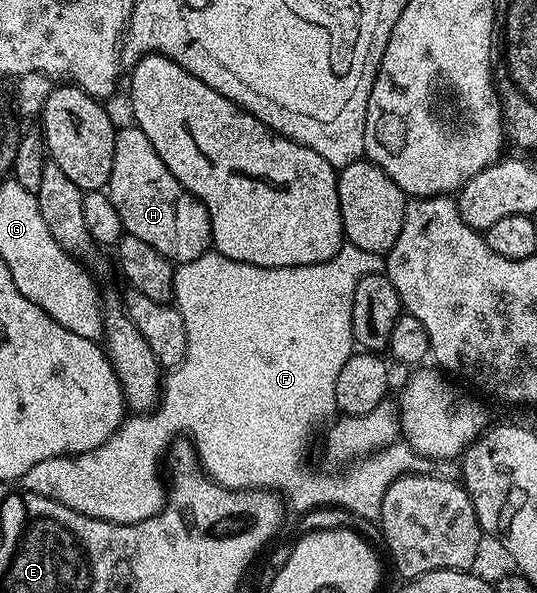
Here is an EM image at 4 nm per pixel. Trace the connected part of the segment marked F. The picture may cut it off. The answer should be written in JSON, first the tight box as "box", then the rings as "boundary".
{"box":[23,242,461,523],"boundary":[[[346,242],[337,250],[337,255],[322,263],[307,265],[306,267],[260,267],[243,261],[231,261],[231,257],[223,257],[215,249],[206,251],[205,254],[196,257],[193,261],[180,264],[173,273],[173,299],[179,314],[187,325],[187,353],[178,367],[172,368],[164,376],[161,401],[156,408],[148,413],[137,413],[128,421],[118,427],[116,433],[103,445],[99,445],[93,451],[85,451],[81,455],[60,455],[51,457],[47,461],[39,461],[35,469],[25,474],[23,480],[24,490],[33,491],[37,495],[47,497],[51,501],[59,501],[59,505],[67,505],[67,509],[75,509],[92,519],[102,519],[108,523],[138,523],[149,519],[155,513],[159,513],[165,506],[167,483],[163,478],[163,456],[168,452],[169,444],[178,437],[188,437],[197,452],[202,468],[206,475],[214,483],[229,487],[233,491],[255,491],[268,489],[279,493],[293,511],[309,511],[312,507],[346,507],[353,515],[361,519],[380,520],[383,509],[383,493],[399,477],[404,475],[437,475],[441,479],[454,481],[461,478],[460,462],[452,459],[428,459],[418,451],[413,450],[408,443],[398,441],[382,451],[374,451],[372,455],[352,464],[342,475],[320,475],[317,471],[308,471],[305,468],[305,450],[309,447],[309,431],[313,431],[321,422],[324,424],[337,411],[335,401],[335,381],[339,381],[339,372],[343,365],[355,353],[353,342],[353,326],[351,325],[351,309],[353,308],[353,294],[355,285],[365,275],[380,275],[385,269],[386,256],[367,253],[367,249],[359,249],[355,245]]]}

